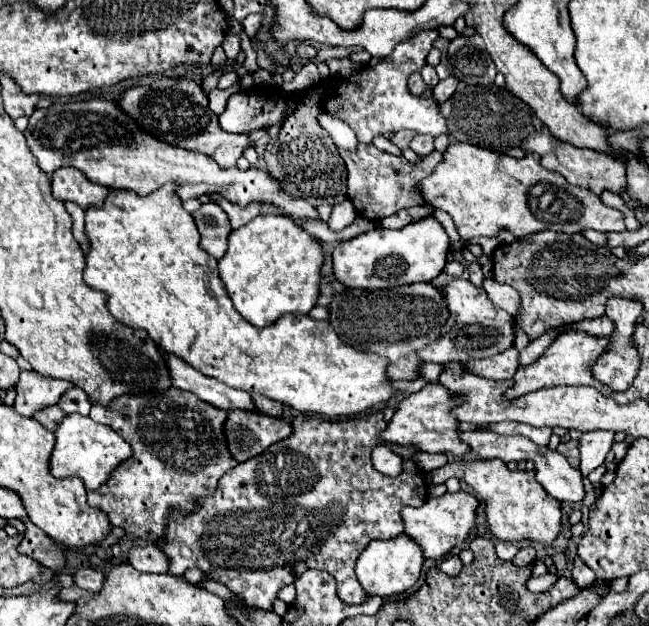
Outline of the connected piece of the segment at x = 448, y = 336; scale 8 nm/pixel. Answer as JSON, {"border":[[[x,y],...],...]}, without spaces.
{"border":[[[457,278],[457,280],[451,280],[449,284],[445,284],[441,288],[441,294],[445,294],[445,304],[449,308],[449,320],[445,322],[445,328],[441,328],[441,336],[433,344],[427,344],[421,352],[417,352],[417,356],[421,356],[423,362],[463,362],[465,364],[471,360],[481,360],[487,356],[501,354],[513,346],[513,332],[511,332],[513,316],[509,312],[505,312],[503,308],[497,308],[489,300],[489,296],[485,296],[483,288],[475,288],[469,280]]]}

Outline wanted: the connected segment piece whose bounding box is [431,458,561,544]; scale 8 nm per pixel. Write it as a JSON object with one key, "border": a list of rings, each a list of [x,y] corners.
{"border":[[[455,460],[447,462],[441,468],[431,472],[433,484],[445,484],[449,478],[459,478],[467,486],[471,486],[479,498],[485,502],[489,530],[495,538],[507,542],[519,540],[537,540],[537,542],[553,542],[561,528],[561,504],[553,500],[545,488],[535,480],[533,470],[509,470],[505,462],[493,460]]]}

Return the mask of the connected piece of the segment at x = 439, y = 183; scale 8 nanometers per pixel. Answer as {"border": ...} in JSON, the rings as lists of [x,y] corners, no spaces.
{"border":[[[453,142],[443,152],[443,160],[437,164],[437,170],[421,180],[417,188],[421,188],[425,202],[439,202],[433,206],[445,210],[453,218],[459,236],[465,240],[497,236],[501,228],[513,232],[517,238],[541,230],[567,234],[575,234],[585,228],[599,232],[625,230],[623,212],[605,206],[599,196],[587,188],[577,188],[561,174],[543,168],[537,154],[513,158],[481,146]]]}

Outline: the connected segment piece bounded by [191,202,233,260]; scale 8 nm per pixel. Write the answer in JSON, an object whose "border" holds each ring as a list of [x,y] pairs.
{"border":[[[203,204],[191,214],[201,234],[201,248],[213,258],[221,258],[227,252],[227,236],[231,234],[231,222],[217,204]]]}

